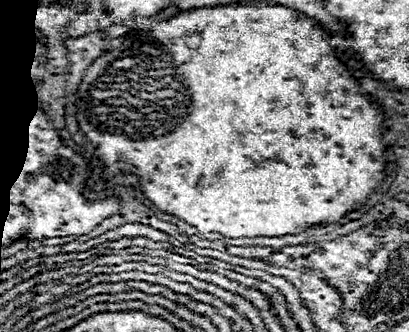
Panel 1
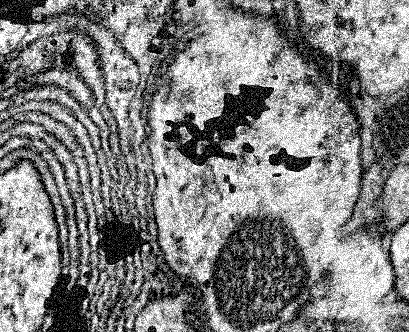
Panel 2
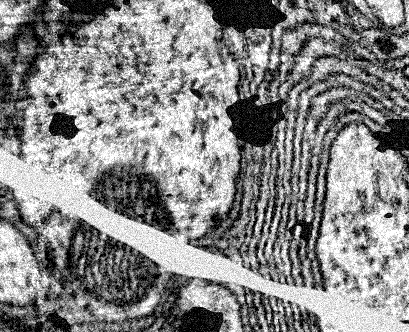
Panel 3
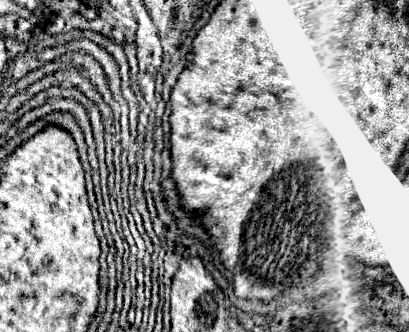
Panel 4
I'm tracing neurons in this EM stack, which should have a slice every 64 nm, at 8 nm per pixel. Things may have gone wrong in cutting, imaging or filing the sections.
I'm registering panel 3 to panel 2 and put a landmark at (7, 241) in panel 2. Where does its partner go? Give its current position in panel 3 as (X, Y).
(376, 218)

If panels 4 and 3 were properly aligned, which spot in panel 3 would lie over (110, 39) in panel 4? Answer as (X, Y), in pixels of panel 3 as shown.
(295, 18)

